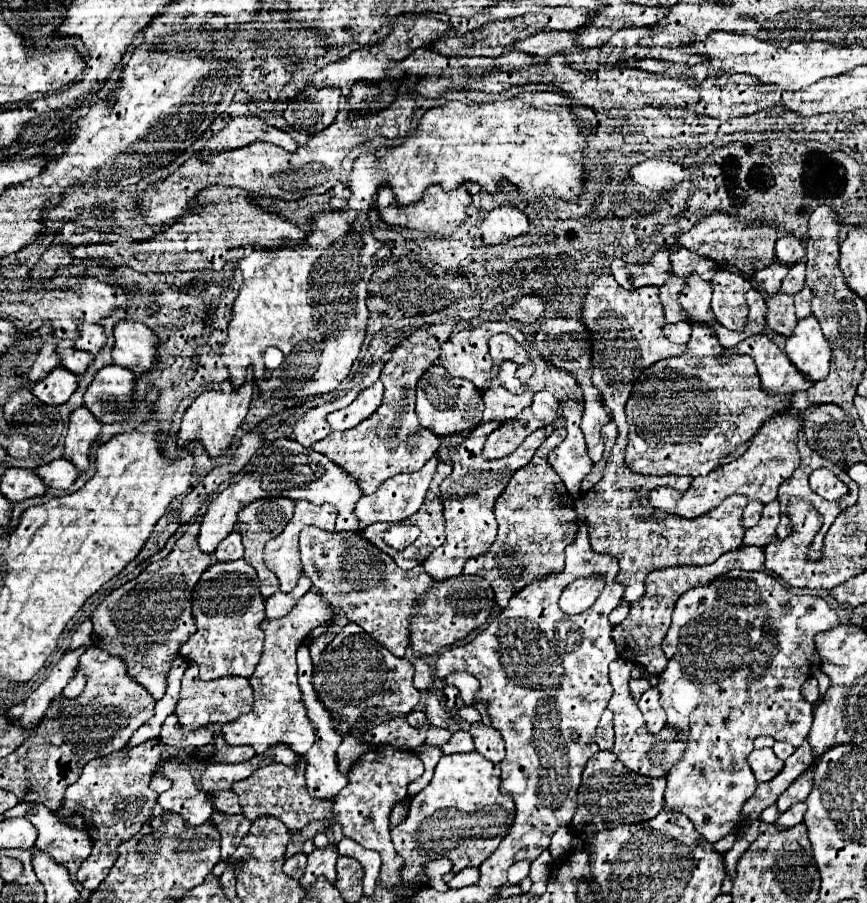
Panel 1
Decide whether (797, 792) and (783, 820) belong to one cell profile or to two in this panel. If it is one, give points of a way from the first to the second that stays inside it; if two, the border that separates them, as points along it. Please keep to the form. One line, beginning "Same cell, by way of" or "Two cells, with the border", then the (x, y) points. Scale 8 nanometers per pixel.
Two cells, with the border (781, 813), (785, 812), (785, 810), (788, 810), (792, 805), (795, 805), (796, 803), (805, 802)

